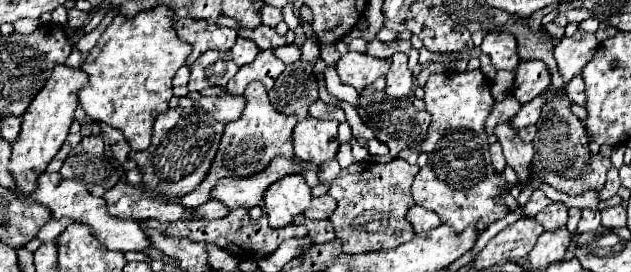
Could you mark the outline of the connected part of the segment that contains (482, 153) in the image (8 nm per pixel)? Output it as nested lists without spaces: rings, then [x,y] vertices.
[[[445,71],[429,75],[423,89],[425,109],[431,113],[431,129],[427,131],[427,141],[423,141],[421,151],[429,155],[429,161],[415,175],[411,197],[417,205],[435,211],[441,223],[451,225],[457,233],[467,225],[475,225],[479,233],[483,233],[493,221],[509,213],[509,207],[497,201],[499,195],[507,193],[501,189],[507,181],[503,173],[491,167],[485,133],[485,119],[495,103],[489,93],[489,83],[481,71]]]

